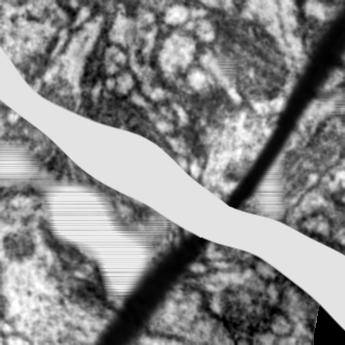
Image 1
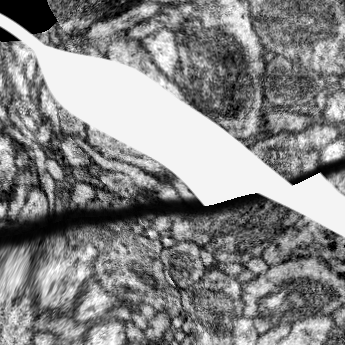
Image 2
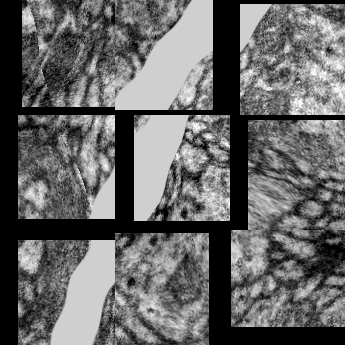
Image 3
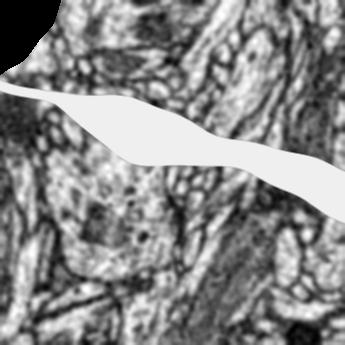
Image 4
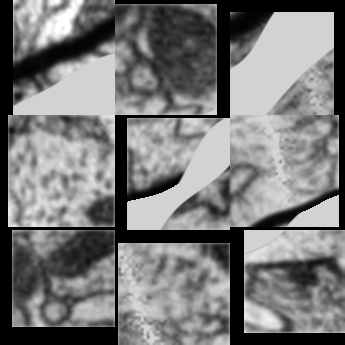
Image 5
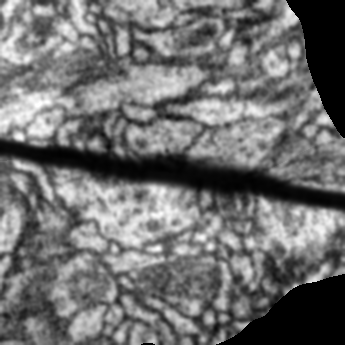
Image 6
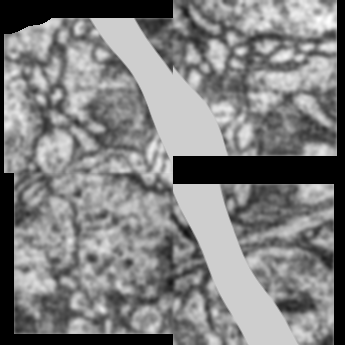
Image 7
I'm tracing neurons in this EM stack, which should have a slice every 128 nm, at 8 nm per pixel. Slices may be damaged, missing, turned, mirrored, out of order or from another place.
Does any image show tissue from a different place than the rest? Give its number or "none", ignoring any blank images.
5

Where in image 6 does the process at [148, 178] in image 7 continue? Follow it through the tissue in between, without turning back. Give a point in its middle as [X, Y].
[98, 146]

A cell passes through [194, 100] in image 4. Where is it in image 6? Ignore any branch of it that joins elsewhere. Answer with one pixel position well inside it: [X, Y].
[229, 157]

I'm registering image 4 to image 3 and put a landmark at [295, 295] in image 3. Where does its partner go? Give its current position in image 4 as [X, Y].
[4, 199]

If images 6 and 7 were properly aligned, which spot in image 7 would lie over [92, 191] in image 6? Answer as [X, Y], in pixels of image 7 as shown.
[82, 259]

